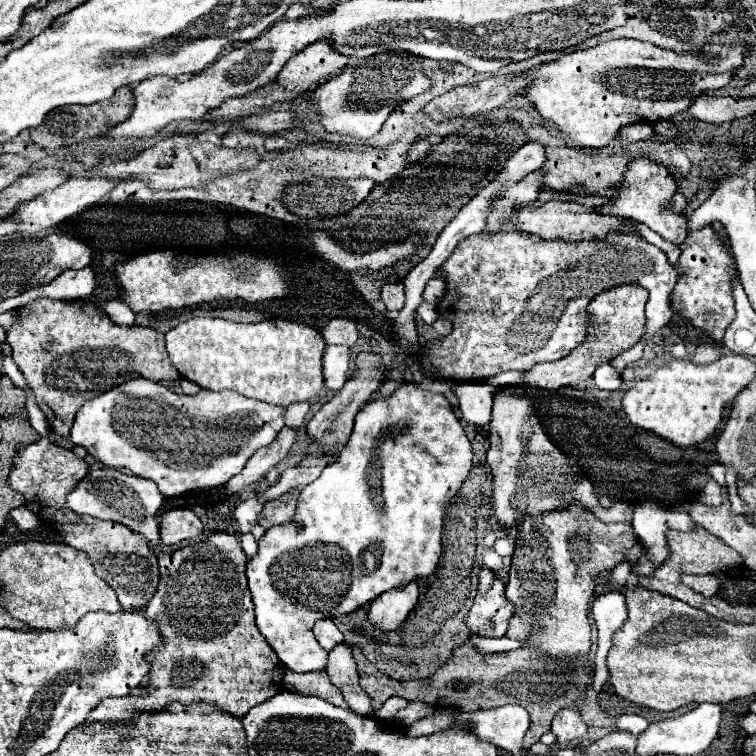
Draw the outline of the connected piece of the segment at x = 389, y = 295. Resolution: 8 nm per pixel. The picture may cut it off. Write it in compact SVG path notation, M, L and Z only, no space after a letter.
M401 282L387 284L387 286L381 290L381 300L385 302L387 310L395 310L395 312L399 312L399 310L403 308L403 302L405 302L403 284L401 284Z

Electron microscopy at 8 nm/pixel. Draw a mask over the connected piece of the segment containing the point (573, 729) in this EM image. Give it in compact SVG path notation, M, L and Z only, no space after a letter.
M563 710L553 718L551 732L555 734L559 744L579 740L587 732L587 724L581 720L579 712L575 710Z

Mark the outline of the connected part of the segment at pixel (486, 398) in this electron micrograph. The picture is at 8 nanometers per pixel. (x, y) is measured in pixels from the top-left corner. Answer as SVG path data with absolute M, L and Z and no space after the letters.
M508 371L485 378L481 382L457 383L453 392L459 398L459 410L469 424L483 426L491 420L491 404L493 404L493 388L501 382L508 385L521 381L525 372Z

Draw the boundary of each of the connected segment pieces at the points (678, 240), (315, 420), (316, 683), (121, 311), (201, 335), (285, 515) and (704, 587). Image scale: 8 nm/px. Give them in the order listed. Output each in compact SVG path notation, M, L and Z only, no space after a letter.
M647 154L647 156L633 160L625 180L621 184L617 184L615 194L613 194L611 202L607 206L603 206L603 212L621 216L621 218L633 218L637 222L647 224L653 232L657 232L665 240L669 240L673 244L683 244L683 240L687 238L687 218L683 214L679 216L673 210L665 208L671 204L671 198L675 192L677 192L677 182L675 182L673 174L669 172L669 168Z
M359 354L357 360L357 372L353 374L353 378L349 378L345 382L345 386L341 390L337 390L331 400L327 400L317 414L307 422L307 434L315 440L313 448L317 448L317 442L325 442L323 444L323 452L325 450L335 450L339 452L343 448L343 444L347 444L349 434L353 430L353 420L355 414L371 400L371 396L379 390L379 384L383 380L383 364L381 364L381 356L377 354Z
M287 668L285 676L283 676L283 688L289 690L289 692L295 692L299 696L317 696L317 698L323 698L323 700L327 700L335 706L349 710L349 706L341 698L341 692L331 684L325 670L297 674L297 672L291 672Z
M109 300L103 308L107 312L107 316L115 322L115 324L121 324L121 326L133 326L133 320L135 320L135 314L133 310L127 310L125 308L125 302L121 304L119 300Z
M191 318L181 322L165 334L167 352L179 374L207 390L235 390L247 398L269 402L275 406L289 406L291 402L309 402L323 388L321 356L325 350L323 336L297 322L265 320L257 324L237 324L223 318Z
M293 490L291 496L283 496L279 500L273 500L271 504L267 504L267 508L263 510L263 516L259 518L259 524L267 530L271 526L279 526L279 524L291 522L293 514L295 514L297 496L299 496L299 490Z
M683 574L681 580L691 586L695 592L703 594L703 596L715 596L719 590L719 578L717 576L695 576L695 574Z

